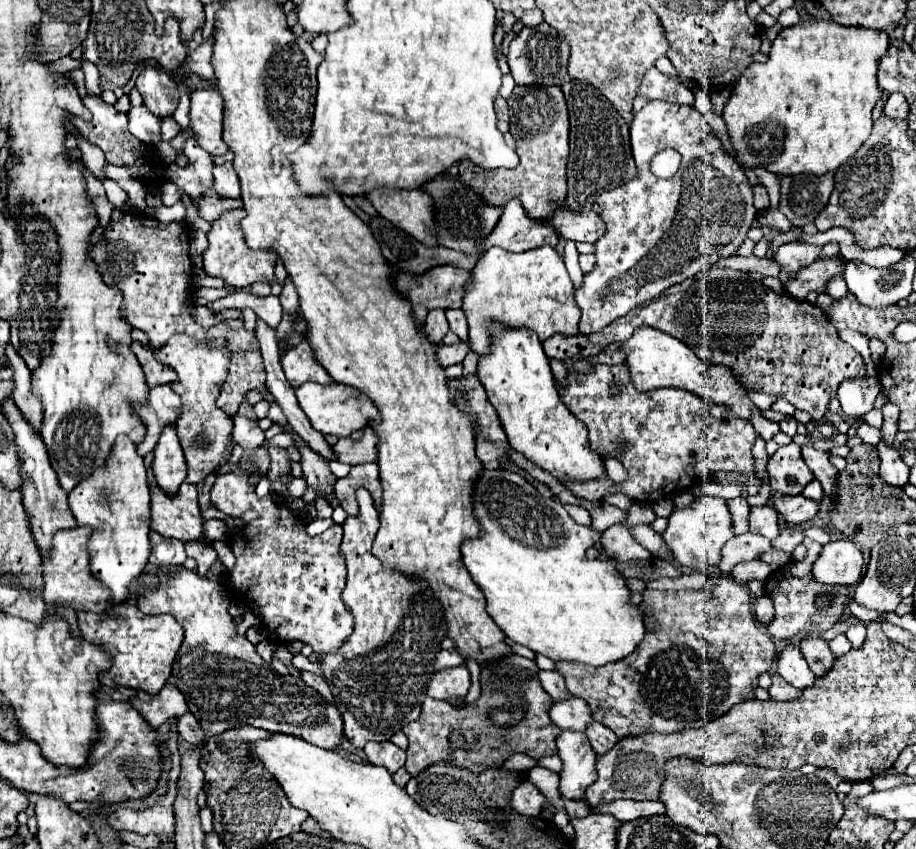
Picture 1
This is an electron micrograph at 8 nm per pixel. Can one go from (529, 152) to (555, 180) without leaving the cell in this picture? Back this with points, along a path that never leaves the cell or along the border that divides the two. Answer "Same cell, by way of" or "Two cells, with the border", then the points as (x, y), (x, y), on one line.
Same cell, by way of (542, 164)

